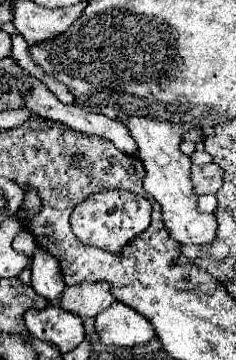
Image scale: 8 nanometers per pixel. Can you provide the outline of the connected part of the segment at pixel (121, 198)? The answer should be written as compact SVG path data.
M98 191L96 195L90 195L90 199L84 199L84 203L76 205L72 211L70 223L80 243L120 255L122 245L126 243L124 241L124 203L148 203L148 201L130 191Z

